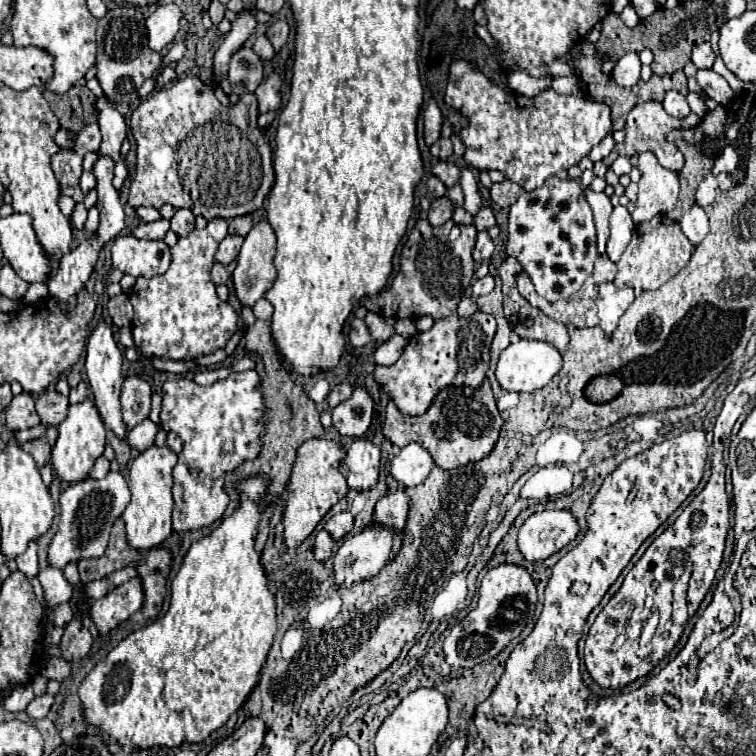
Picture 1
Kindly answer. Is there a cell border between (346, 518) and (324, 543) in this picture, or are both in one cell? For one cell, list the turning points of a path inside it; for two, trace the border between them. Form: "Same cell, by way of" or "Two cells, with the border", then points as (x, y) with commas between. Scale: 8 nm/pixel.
Two cells, with the border (324, 530), (327, 531), (327, 533), (329, 533), (329, 535), (331, 535), (331, 537), (333, 537), (333, 539), (336, 542)

